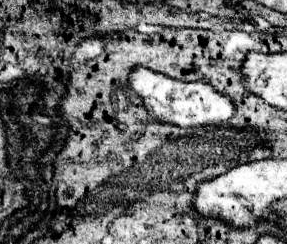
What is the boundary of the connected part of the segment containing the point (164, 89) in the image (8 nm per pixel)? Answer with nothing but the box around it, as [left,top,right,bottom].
[130,67,234,127]

